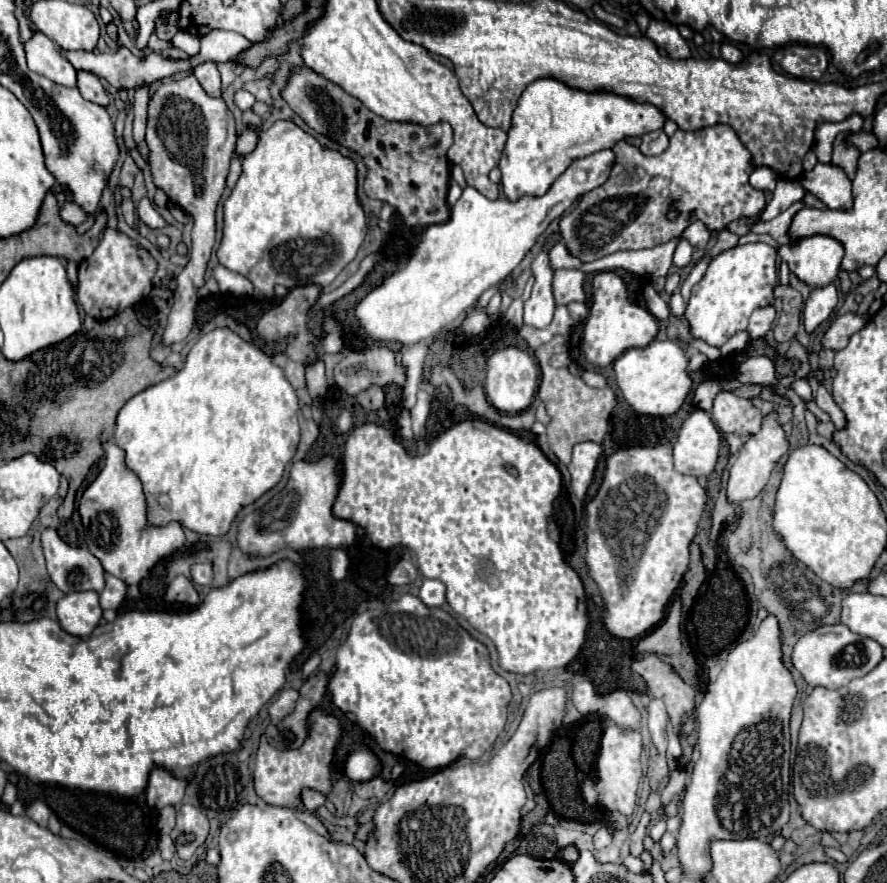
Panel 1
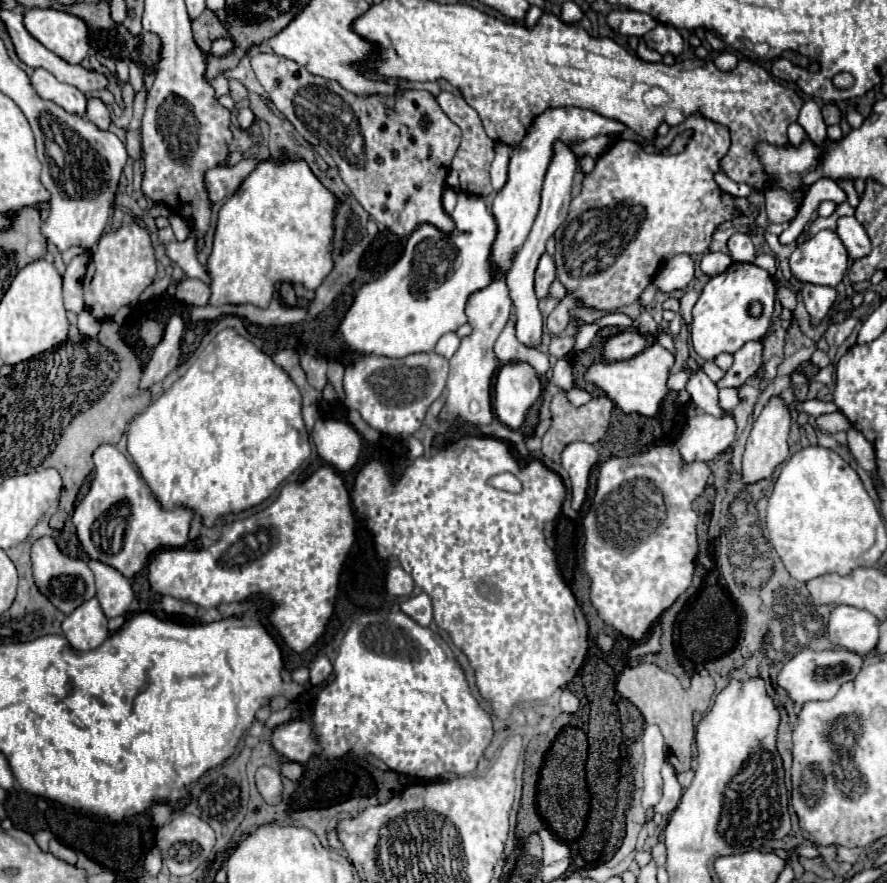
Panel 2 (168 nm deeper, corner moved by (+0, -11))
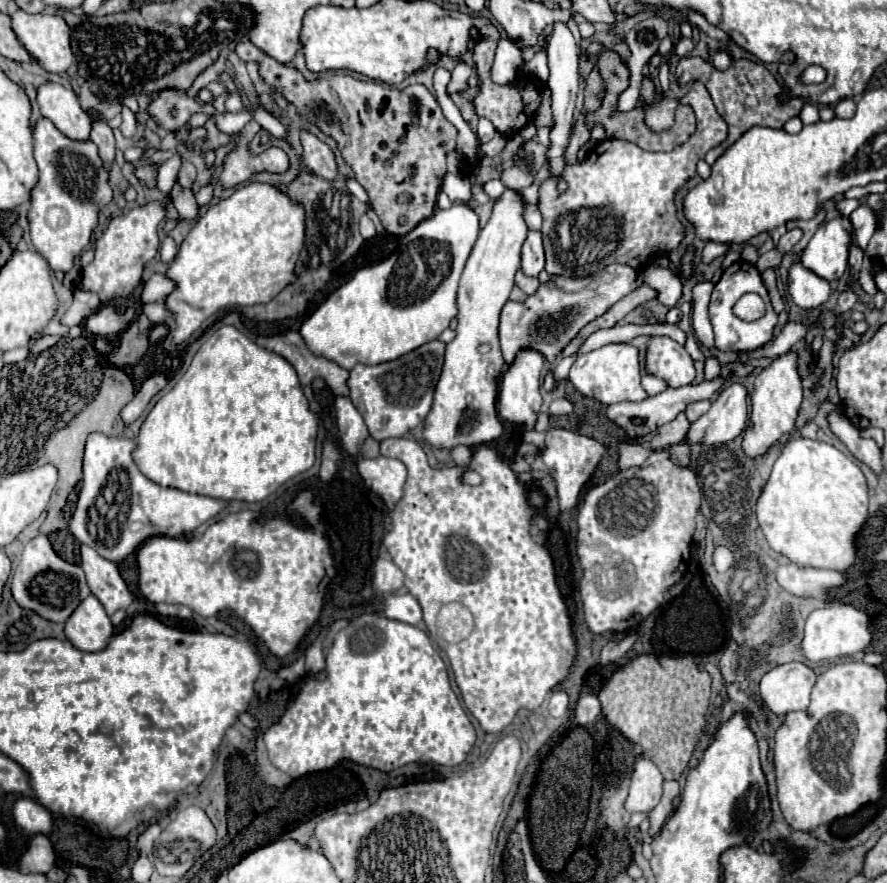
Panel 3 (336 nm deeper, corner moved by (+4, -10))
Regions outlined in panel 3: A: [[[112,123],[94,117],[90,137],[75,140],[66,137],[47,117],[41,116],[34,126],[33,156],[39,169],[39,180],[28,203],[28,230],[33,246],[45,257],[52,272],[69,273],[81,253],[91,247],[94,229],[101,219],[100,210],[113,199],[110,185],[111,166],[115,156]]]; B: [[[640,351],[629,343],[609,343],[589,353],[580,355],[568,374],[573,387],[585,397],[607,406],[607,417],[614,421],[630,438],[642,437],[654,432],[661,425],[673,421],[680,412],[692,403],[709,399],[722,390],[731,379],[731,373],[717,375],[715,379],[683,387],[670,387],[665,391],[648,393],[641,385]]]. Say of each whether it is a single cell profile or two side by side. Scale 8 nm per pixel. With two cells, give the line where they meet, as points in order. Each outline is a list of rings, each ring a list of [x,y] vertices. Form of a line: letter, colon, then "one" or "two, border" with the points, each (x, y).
A: two, border (89, 137), (97, 147), (98, 153), (108, 170)
B: two, border (650, 395), (641, 401), (619, 401), (606, 405)

